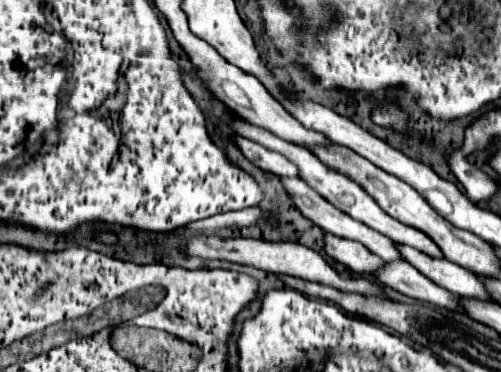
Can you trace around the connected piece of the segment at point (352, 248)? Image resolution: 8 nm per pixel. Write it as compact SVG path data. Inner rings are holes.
M326 235L326 253L350 267L354 273L362 275L376 275L384 267L384 261L378 255L370 253L362 243L342 237Z

